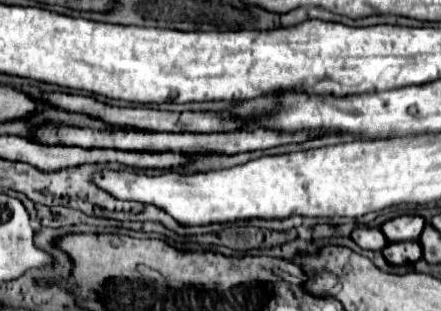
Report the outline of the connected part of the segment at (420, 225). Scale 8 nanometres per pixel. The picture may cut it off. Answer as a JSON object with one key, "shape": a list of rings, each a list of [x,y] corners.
{"shape":[[[397,216],[387,220],[381,226],[381,232],[389,242],[403,242],[403,240],[417,240],[425,228],[425,220],[421,216]]]}

